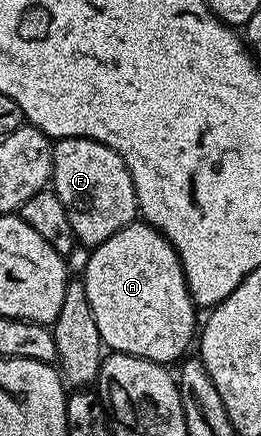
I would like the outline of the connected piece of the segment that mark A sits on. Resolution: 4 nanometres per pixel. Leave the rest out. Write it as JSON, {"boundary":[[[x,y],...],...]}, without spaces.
{"boundary":[[[133,222],[110,234],[106,242],[95,245],[89,252],[92,253],[84,264],[82,279],[105,349],[146,358],[165,366],[171,365],[171,360],[179,361],[185,355],[183,352],[187,350],[188,343],[191,340],[193,343],[197,335],[198,309],[188,289],[182,262],[172,243],[153,224]]]}

